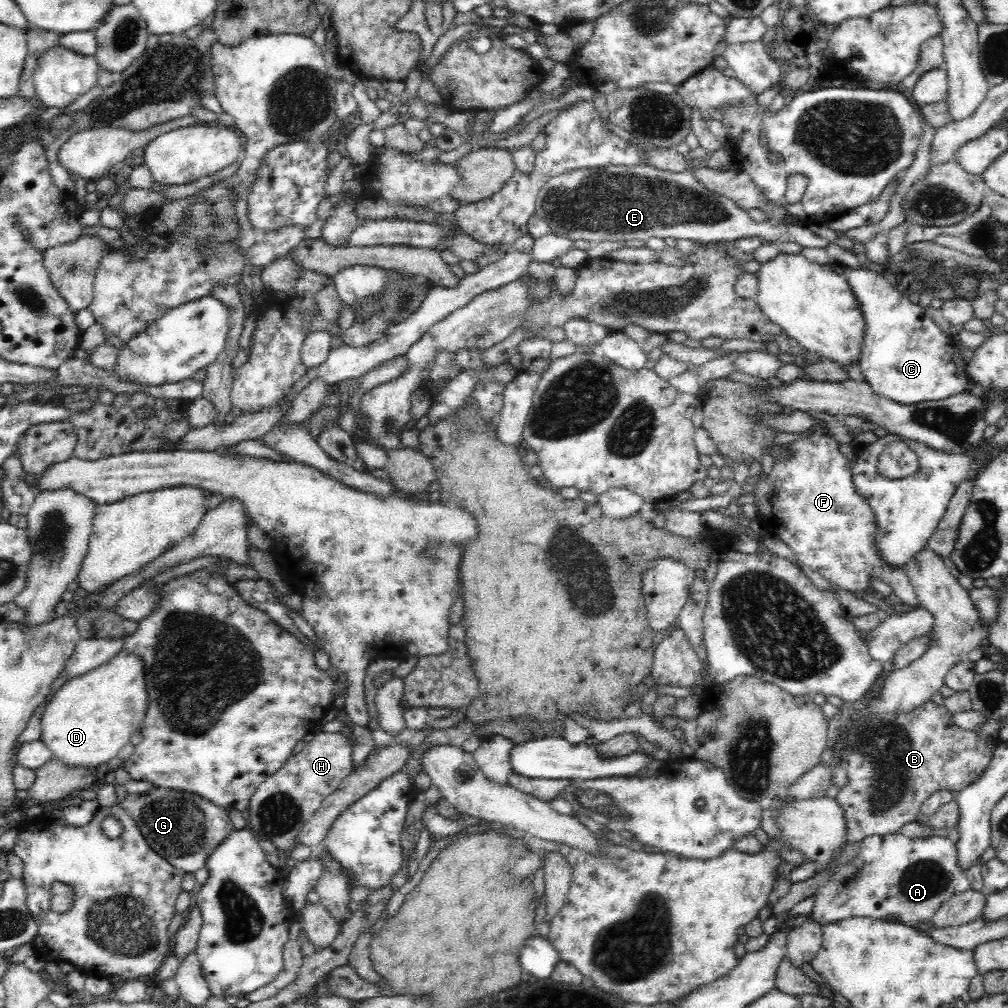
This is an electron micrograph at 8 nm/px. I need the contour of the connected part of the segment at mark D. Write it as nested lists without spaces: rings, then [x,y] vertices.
[[[124,653],[68,679],[46,703],[40,716],[40,738],[51,756],[68,768],[106,764],[129,743],[145,718],[147,690],[140,658]]]

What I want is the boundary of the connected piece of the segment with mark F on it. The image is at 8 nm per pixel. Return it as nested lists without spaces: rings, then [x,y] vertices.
[[[817,432],[809,439],[800,439],[788,444],[789,449],[795,452],[795,457],[791,459],[784,459],[781,455],[787,445],[779,447],[774,454],[773,471],[766,480],[762,482],[758,480],[756,486],[747,490],[754,493],[757,498],[758,520],[765,526],[765,534],[780,536],[792,548],[800,563],[821,574],[832,586],[837,585],[843,590],[856,594],[864,592],[869,587],[870,575],[878,576],[892,588],[892,600],[898,600],[914,609],[922,609],[907,571],[900,572],[884,566],[883,560],[880,560],[876,554],[872,509],[855,493],[851,479],[851,461],[840,454],[838,443],[832,436],[828,437]]]

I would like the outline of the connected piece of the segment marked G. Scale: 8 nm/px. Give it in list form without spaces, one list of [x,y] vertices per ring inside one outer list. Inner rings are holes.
[[[157,787],[152,794],[144,796],[126,793],[120,805],[134,819],[148,846],[168,865],[185,874],[193,874],[203,868],[212,851],[234,829],[226,809],[212,804],[207,798],[183,790]]]

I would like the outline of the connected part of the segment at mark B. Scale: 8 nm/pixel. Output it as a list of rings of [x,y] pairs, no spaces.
[[[932,701],[926,702],[924,706],[920,706],[920,708],[912,710],[912,712],[908,712],[908,714],[876,714],[876,716],[866,717],[866,719],[855,723],[855,726],[849,729],[846,750],[842,752],[842,759],[844,759],[847,768],[849,783],[843,789],[839,790],[836,802],[844,809],[844,815],[846,815],[846,822],[848,825],[846,843],[848,841],[862,841],[864,838],[868,838],[874,834],[885,835],[898,833],[902,826],[917,821],[920,807],[929,796],[932,796],[936,792],[940,792],[940,790],[944,792],[948,792],[949,790],[954,795],[962,792],[962,790],[974,784],[974,782],[984,774],[984,770],[990,766],[990,762],[992,762],[992,758],[994,758],[996,746],[1002,742],[1000,739],[987,740],[987,738],[981,736],[981,734],[976,731],[963,730],[958,724],[954,723],[954,713],[950,712],[945,705],[936,705],[932,703]]]

